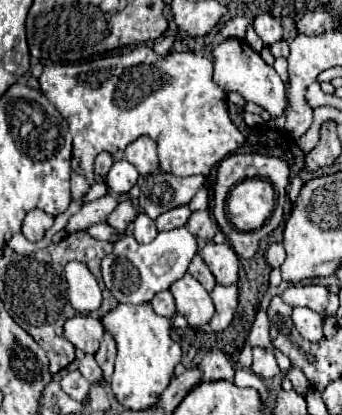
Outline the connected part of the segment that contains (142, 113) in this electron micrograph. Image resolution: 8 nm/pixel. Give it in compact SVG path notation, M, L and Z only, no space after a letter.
M138 45L130 51L122 51L122 53L112 53L112 55L106 55L106 57L100 57L100 59L94 59L94 61L86 61L86 63L74 63L74 65L45 65L44 73L40 75L40 89L42 93L50 99L50 103L54 103L54 107L62 113L62 117L68 121L68 127L70 127L70 133L74 137L72 141L72 155L78 159L78 165L84 169L84 177L88 179L88 183L92 185L94 183L94 159L98 153L102 151L108 151L108 153L114 153L114 151L124 151L126 145L130 145L136 137L142 137L142 135L148 135L156 141L158 157L160 162L160 168L166 173L172 173L172 175L180 175L180 177L186 177L186 175L204 175L208 177L212 173L212 169L222 161L226 159L226 155L232 155L234 149L238 149L242 143L244 143L244 135L238 131L238 127L230 121L228 117L228 107L226 107L226 91L222 87L218 87L218 83L214 83L214 65L212 61L208 61L206 57L202 55L196 55L196 53L168 53L168 55L158 55L154 53L150 47L146 45Z

